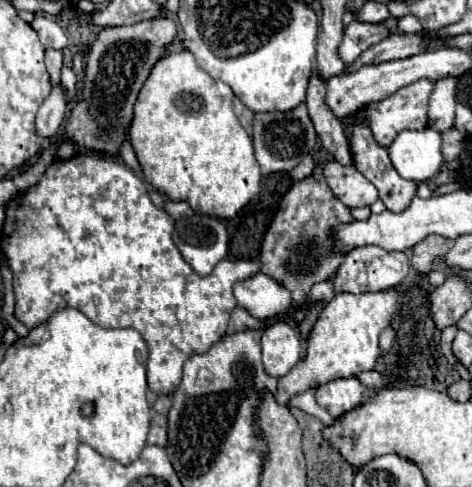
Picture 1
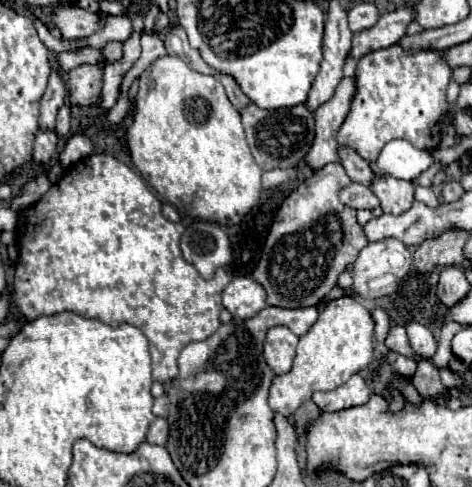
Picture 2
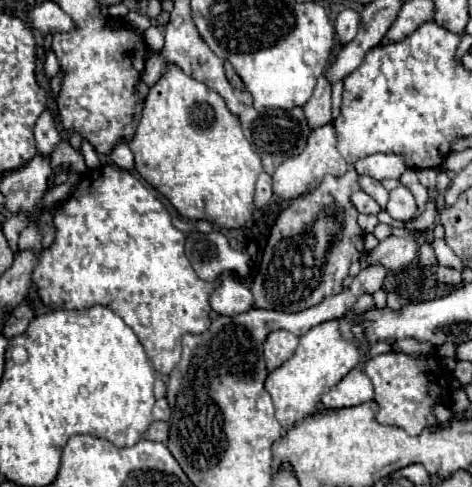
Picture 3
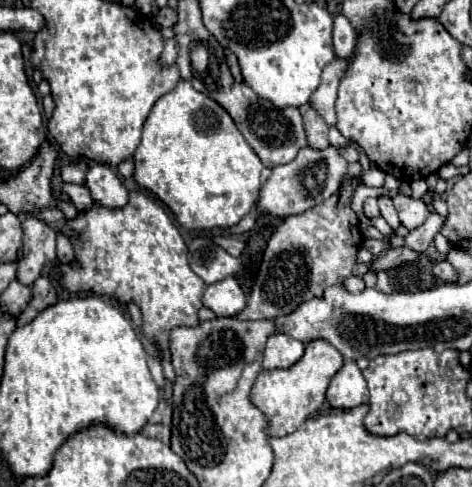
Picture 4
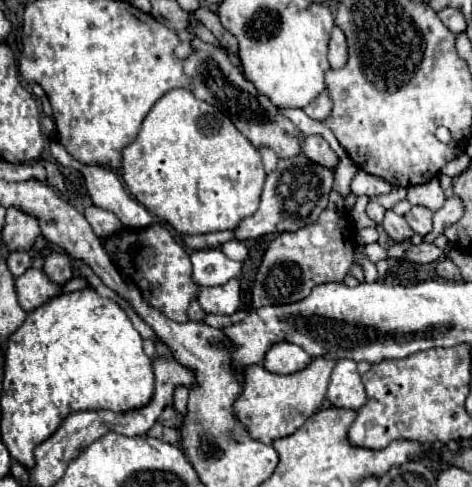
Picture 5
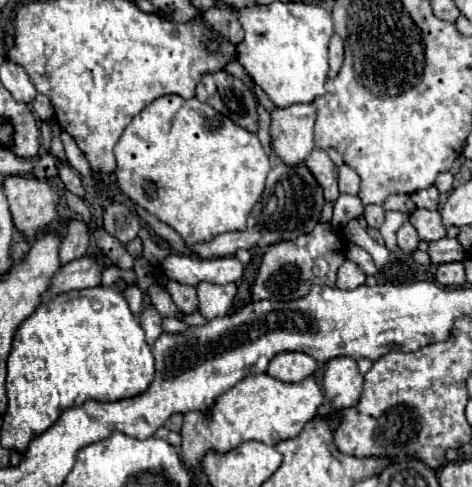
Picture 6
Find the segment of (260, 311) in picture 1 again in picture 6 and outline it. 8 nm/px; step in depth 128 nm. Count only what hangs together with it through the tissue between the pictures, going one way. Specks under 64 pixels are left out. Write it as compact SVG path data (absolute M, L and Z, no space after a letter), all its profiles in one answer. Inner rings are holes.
M200 282L196 286L198 292L198 312L206 318L218 318L218 316L226 316L232 300L236 296L236 284L212 284L212 282Z

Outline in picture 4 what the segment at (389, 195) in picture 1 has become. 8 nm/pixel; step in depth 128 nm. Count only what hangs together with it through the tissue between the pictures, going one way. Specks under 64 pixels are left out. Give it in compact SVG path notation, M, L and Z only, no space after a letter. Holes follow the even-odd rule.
M394 196L394 206L398 210L400 222L408 228L408 230L416 230L420 224L424 224L424 220L430 216L428 206L422 200L412 200L408 196Z

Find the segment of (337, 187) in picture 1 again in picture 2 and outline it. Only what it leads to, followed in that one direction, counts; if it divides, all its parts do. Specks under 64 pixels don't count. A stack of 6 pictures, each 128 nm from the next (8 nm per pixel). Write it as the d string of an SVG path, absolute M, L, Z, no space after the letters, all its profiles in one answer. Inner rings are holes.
M350 184L340 192L342 204L354 208L354 210L374 210L380 206L374 192L362 184Z

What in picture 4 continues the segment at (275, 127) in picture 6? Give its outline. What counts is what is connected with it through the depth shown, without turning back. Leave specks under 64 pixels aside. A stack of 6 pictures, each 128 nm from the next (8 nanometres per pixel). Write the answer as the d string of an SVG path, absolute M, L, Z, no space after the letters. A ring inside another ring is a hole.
M332 60L324 72L322 72L322 82L318 86L318 90L312 94L310 106L316 108L316 112L326 114L326 124L334 126L336 124L336 112L334 112L334 102L336 102L336 94L338 94L338 74L342 76L344 70L348 68L350 60Z

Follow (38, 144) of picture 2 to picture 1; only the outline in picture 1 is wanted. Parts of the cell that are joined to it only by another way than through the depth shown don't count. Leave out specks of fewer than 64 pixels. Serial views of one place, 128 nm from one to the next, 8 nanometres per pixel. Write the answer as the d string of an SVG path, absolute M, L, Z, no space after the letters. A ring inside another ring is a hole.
M62 86L52 88L46 102L40 106L36 114L36 132L40 138L54 138L58 134L58 128L66 114L66 100Z

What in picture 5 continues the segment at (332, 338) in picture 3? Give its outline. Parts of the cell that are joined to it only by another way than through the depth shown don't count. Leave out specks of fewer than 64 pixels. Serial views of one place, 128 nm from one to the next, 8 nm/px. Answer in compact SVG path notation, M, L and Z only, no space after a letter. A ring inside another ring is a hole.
M314 358L308 368L288 376L276 376L264 366L250 366L244 374L244 390L232 404L232 412L254 440L272 444L278 438L294 434L322 406L332 368L334 362L324 358Z

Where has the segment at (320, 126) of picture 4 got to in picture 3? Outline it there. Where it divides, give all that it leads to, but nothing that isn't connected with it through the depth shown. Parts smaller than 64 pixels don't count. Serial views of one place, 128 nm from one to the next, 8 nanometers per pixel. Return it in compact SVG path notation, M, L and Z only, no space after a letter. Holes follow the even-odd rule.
M322 76L314 88L312 98L304 106L304 114L308 120L310 130L320 128L324 124L332 122L332 106L330 106L330 82Z

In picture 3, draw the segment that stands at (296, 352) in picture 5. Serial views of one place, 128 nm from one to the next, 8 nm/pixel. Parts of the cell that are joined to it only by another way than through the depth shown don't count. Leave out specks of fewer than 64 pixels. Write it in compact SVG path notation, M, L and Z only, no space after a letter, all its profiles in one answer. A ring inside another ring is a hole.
M276 330L272 332L266 342L264 342L264 360L268 370L276 370L282 366L298 348L298 336L286 330Z

